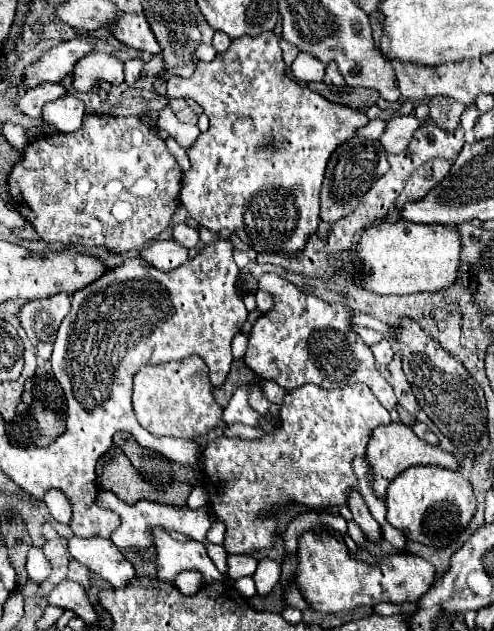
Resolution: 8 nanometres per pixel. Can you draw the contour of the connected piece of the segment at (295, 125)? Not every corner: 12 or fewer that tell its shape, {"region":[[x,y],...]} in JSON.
{"region":[[234,39],[168,99],[210,119],[182,205],[298,255],[324,165],[366,113],[288,79]]}

